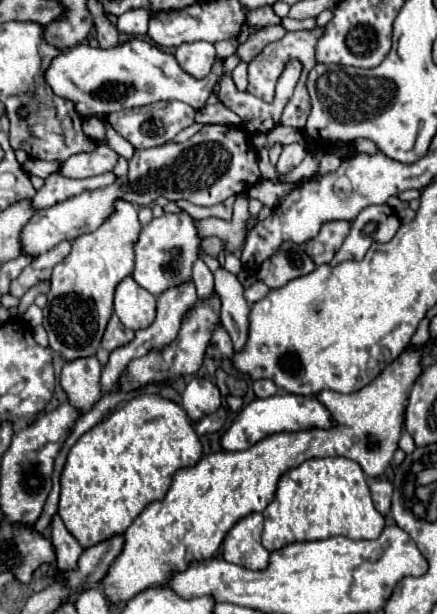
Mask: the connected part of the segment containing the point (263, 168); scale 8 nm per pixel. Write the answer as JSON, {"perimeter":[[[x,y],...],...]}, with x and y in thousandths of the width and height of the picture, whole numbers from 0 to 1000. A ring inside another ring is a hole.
{"perimeter":[[[597,244],[597,248],[593,248],[593,277],[600,292],[611,293],[616,293],[616,280],[629,280],[625,267],[616,264],[616,251],[611,251],[611,244]]]}

